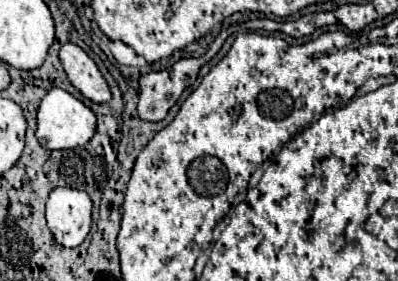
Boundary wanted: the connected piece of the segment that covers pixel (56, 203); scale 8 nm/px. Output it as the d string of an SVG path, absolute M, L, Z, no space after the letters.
M53 188L47 196L47 228L65 248L79 246L91 230L91 198L83 190Z

